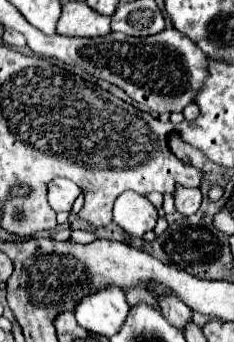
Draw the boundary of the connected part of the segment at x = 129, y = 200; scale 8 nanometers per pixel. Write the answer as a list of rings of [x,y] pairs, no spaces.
[[[126,191],[114,203],[114,223],[120,225],[128,235],[144,237],[144,233],[154,231],[158,221],[156,207],[134,191]]]

